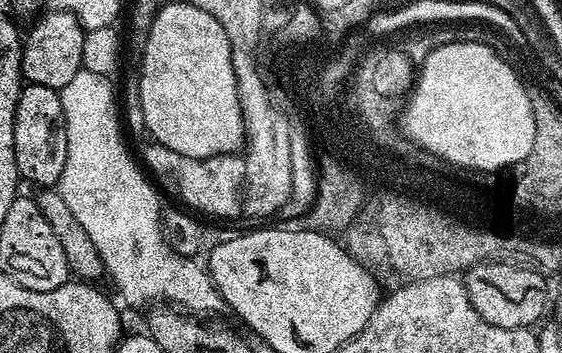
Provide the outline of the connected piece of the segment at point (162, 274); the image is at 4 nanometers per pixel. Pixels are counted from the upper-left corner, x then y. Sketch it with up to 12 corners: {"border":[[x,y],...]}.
{"border":[[107,76],[60,94],[56,190],[128,302],[223,310],[173,251]]}

